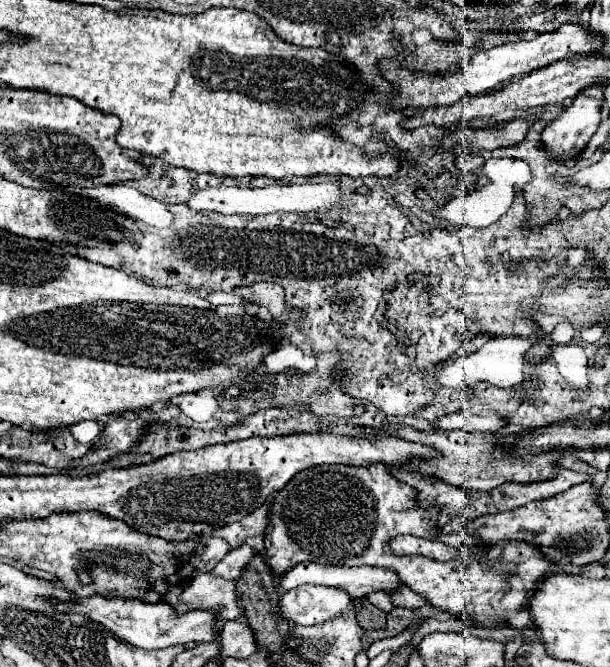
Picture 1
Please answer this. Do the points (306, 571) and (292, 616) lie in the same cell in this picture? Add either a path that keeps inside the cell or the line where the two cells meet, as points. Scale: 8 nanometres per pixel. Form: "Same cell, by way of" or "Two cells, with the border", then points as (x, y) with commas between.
Two cells, with the border (281, 592), (293, 591), (293, 588), (312, 584), (315, 586), (344, 588), (345, 592), (348, 592), (352, 598)

